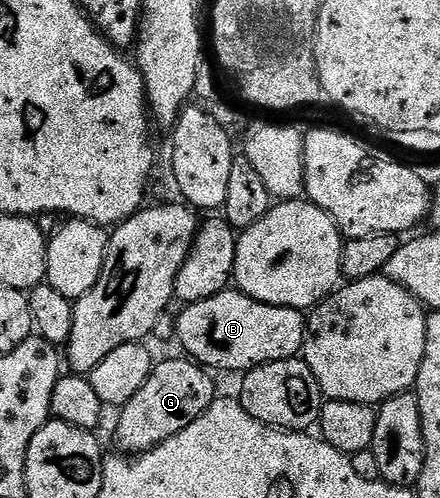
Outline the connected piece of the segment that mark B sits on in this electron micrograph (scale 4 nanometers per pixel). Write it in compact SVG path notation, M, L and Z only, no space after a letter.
M229 287L210 299L184 305L174 321L174 337L191 360L216 369L257 369L275 361L291 361L303 350L306 317L299 309L258 303Z

